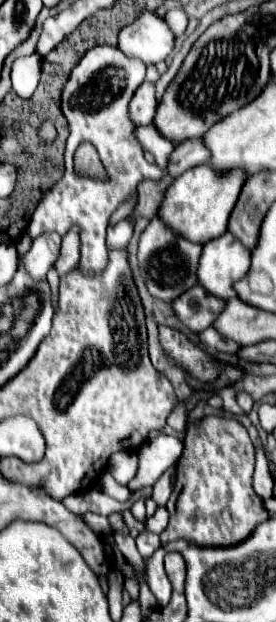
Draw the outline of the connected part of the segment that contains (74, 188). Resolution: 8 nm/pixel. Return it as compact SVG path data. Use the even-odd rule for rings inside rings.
M93 47L89 49L81 63L73 69L65 89L61 109L69 123L69 139L65 147L65 175L61 181L45 193L39 201L27 233L29 237L55 231L67 235L71 227L79 227L81 241L81 259L77 271L93 277L107 267L109 253L105 247L105 229L113 211L117 211L127 199L137 195L137 183L143 179L161 181L163 169L149 165L143 157L143 149L133 137L133 123L127 117L127 103L133 97L135 89L145 79L145 65L141 61L129 61L117 47ZM81 143L93 143L101 157L101 163L109 171L107 181L77 179L73 171L73 153Z

